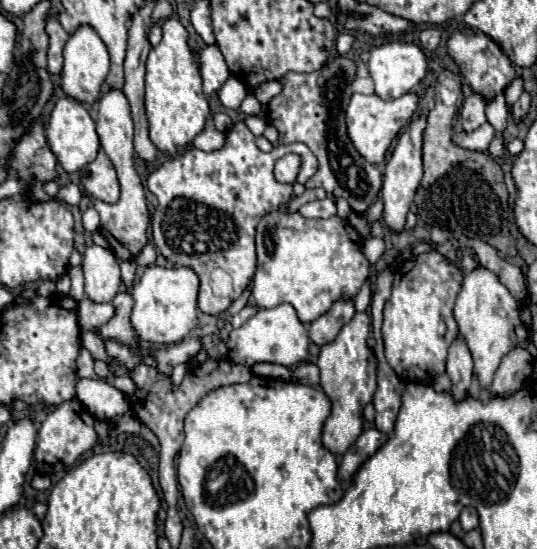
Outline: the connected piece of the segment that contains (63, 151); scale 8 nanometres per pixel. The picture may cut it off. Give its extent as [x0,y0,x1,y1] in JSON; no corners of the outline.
[46,97,100,173]

